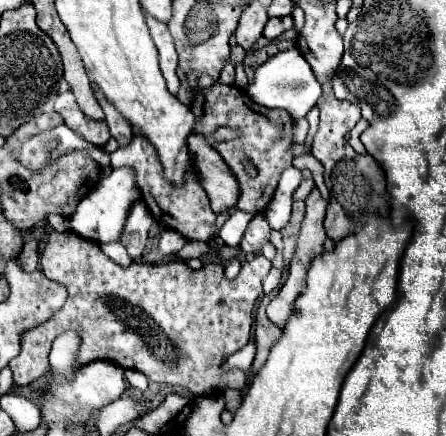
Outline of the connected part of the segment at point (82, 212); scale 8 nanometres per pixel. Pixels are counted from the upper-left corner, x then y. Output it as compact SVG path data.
M113 168L111 174L107 178L103 178L97 184L97 188L79 202L77 212L69 218L69 228L71 228L71 232L75 232L87 240L99 242L99 244L117 242L123 232L129 208L133 206L133 200L141 200L141 192L137 188L137 180L135 180L133 172L129 172L129 168Z

